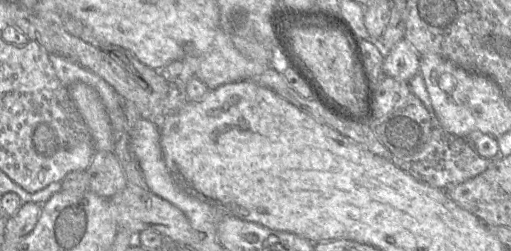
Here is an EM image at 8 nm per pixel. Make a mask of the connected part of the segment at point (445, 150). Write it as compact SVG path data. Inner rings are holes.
M440 123L439 128L432 126L430 137L421 150L411 155L391 156L391 162L414 179L440 189L476 177L490 166L492 160L481 157L467 138L446 131Z

